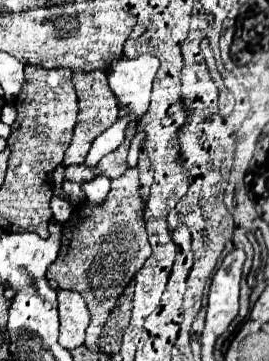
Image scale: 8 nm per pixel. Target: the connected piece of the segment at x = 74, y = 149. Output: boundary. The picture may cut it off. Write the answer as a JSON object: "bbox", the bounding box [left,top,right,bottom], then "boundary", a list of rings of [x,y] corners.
{"bbox":[63,71,117,165],"boundary":[[[91,71],[91,73],[73,73],[73,85],[77,91],[77,99],[79,99],[79,115],[77,115],[77,125],[73,131],[73,139],[69,149],[65,151],[65,159],[63,165],[73,165],[73,163],[83,163],[89,147],[93,143],[93,139],[97,135],[101,135],[105,129],[109,129],[115,119],[117,119],[117,99],[115,93],[109,89],[107,85],[107,75],[105,71]]]}

